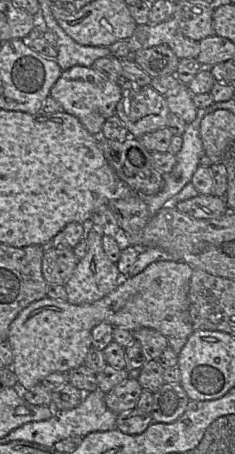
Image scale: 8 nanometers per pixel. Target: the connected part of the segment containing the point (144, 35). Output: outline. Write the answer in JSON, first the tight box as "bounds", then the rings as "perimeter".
{"bounds":[127,17,200,59],"perimeter":[[[173,17],[158,24],[137,25],[127,41],[132,55],[158,45],[167,45],[179,59],[196,59],[200,52],[200,41],[186,37]]]}

